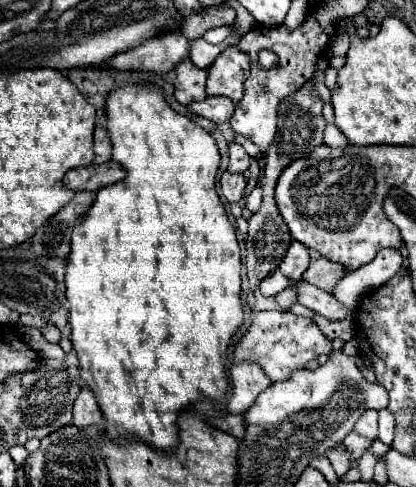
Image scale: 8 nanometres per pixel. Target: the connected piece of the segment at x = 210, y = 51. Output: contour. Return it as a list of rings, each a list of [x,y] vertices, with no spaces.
[[[233,23],[231,25],[232,34],[224,40],[220,45],[212,45],[207,43],[204,39],[196,39],[190,41],[189,58],[199,68],[210,68],[210,64],[214,62],[214,58],[223,52],[227,47],[238,44],[239,34]]]

